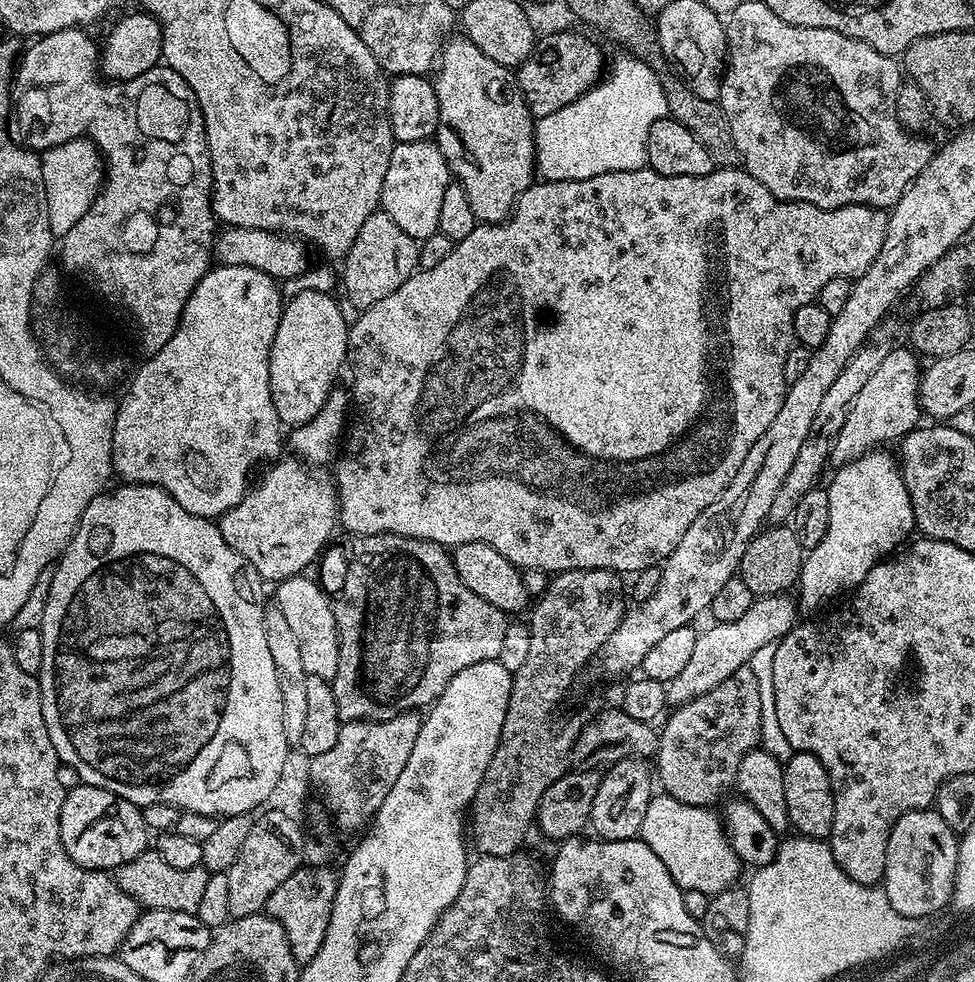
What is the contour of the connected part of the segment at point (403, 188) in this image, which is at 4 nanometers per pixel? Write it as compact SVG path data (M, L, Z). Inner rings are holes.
M435 139L397 143L390 154L390 166L386 166L380 208L387 216L394 218L395 224L406 230L410 238L423 242L440 230L438 217L448 183L448 163Z

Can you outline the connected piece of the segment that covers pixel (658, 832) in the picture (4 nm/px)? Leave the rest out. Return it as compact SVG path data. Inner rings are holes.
M667 794L653 795L652 801L646 806L646 818L642 818L639 839L644 840L646 846L650 846L650 850L654 850L654 854L658 854L658 858L662 858L662 866L666 866L666 870L670 870L670 878L674 878L674 882L681 890L702 890L702 894L706 894L711 898L717 896L722 890L733 887L739 881L736 879L739 878L740 871L742 871L740 859L738 858L738 854L734 854L734 850L728 841L728 835L724 833L724 821L721 813L713 810L711 807L690 806L686 802L678 802L678 798Z

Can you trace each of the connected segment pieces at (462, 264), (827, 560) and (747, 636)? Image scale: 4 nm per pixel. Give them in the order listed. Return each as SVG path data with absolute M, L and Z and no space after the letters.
M642 167L638 170L622 170L598 174L585 180L546 180L533 182L531 186L516 199L512 214L507 220L498 224L477 223L474 234L455 241L450 254L433 269L420 268L412 273L394 294L386 294L382 302L374 302L374 306L363 309L355 321L351 321L348 330L348 360L352 364L352 384L350 383L350 404L356 408L356 421L351 421L346 432L336 464L336 495L338 497L338 520L352 536L409 536L419 540L429 540L435 544L455 546L466 542L486 542L486 546L494 546L498 554L502 554L511 564L523 570L537 568L549 574L566 570L590 570L591 568L611 568L617 574L635 574L663 565L664 561L682 542L682 534L690 530L690 522L730 486L730 478L738 474L738 466L750 454L750 446L766 434L770 422L782 410L784 394L789 384L784 377L786 354L794 347L792 319L802 306L813 303L819 297L822 286L830 282L830 278L855 278L862 275L878 258L878 250L882 250L882 242L886 238L888 212L882 208L871 208L865 204L847 204L841 208L819 208L801 200L779 200L758 178L745 172L743 167L713 167L710 174L701 176L667 176L658 174L653 168Z
M873 450L857 460L850 461L849 464L837 467L835 471L832 481L827 481L826 484L830 498L830 526L826 526L826 535L823 536L822 542L818 542L816 548L807 549L800 571L798 604L801 609L820 608L827 600L832 600L843 592L851 593L864 581L866 574L870 574L874 565L889 554L895 553L913 535L916 527L910 494L906 490L906 482L893 453L891 456L888 450Z
M791 595L762 596L753 599L750 610L734 622L721 624L709 623L705 632L701 631L694 642L694 651L688 665L678 673L678 678L667 681L668 703L672 706L683 706L692 700L699 700L702 694L722 686L739 668L748 666L752 657L762 646L776 644L787 632L798 623L798 604Z

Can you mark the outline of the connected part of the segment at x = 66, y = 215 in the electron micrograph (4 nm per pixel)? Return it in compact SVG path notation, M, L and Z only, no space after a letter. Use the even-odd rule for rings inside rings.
M87 138L67 140L41 153L43 188L47 221L53 237L63 238L96 200L106 176L106 166L99 148Z

